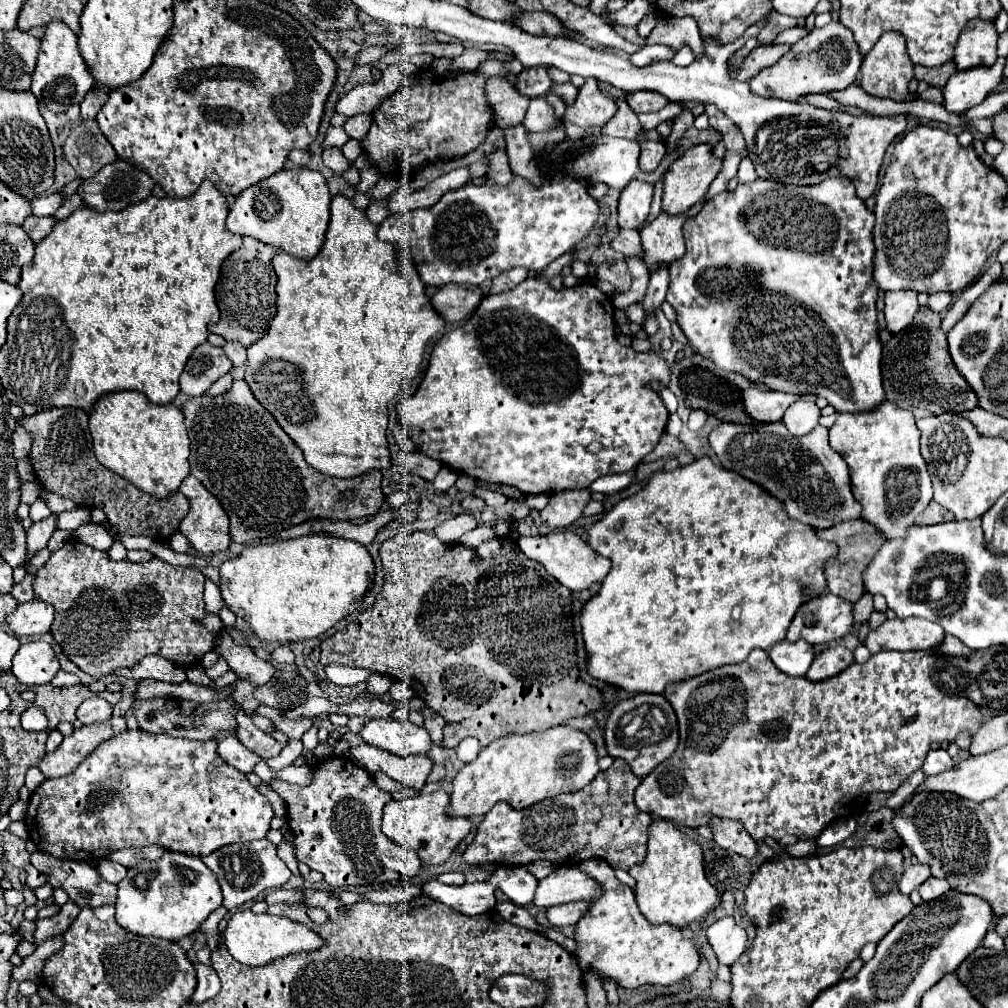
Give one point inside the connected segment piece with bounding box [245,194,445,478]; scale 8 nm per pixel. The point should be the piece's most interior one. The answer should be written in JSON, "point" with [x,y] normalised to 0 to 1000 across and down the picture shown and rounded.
{"point":[347,328]}

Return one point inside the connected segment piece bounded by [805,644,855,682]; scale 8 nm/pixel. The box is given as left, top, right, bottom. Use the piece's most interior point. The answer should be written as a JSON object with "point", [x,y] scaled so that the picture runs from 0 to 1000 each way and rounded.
{"point":[829,653]}

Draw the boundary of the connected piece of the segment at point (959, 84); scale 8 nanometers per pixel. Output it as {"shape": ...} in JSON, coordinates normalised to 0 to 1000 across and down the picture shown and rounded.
{"shape":[[[989,58],[985,65],[969,65],[957,71],[947,71],[936,87],[938,109],[953,113],[973,103],[995,79],[997,58]]]}

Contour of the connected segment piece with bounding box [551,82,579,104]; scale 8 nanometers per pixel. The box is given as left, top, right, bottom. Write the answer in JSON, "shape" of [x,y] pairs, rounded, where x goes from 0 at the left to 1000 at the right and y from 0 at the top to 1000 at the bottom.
{"shape":[[[561,81],[561,83],[549,83],[549,87],[547,87],[553,95],[557,95],[559,99],[561,99],[561,103],[568,103],[568,99],[570,99],[570,95],[572,95],[572,87],[566,83],[566,81]]]}

